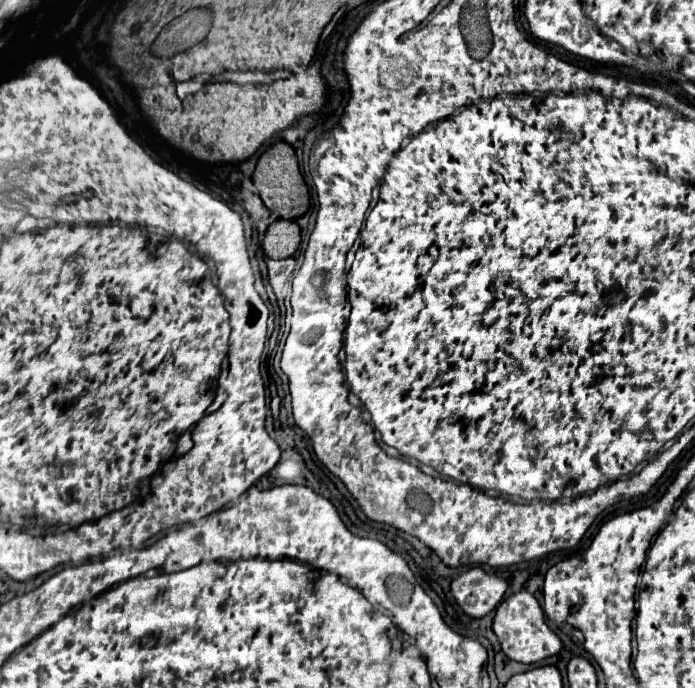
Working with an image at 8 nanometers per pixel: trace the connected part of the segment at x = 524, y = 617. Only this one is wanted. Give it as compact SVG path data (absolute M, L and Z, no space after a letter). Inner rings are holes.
M525 589L517 592L516 595L512 595L512 597L508 597L508 599L504 599L496 607L492 630L496 633L496 637L498 637L500 645L502 645L502 651L512 661L538 663L538 661L542 661L546 657L556 655L562 649L562 641L556 637L556 633L547 625L540 603L533 594ZM496 623L500 623L500 627L496 627ZM500 637L504 637L504 639L500 639Z

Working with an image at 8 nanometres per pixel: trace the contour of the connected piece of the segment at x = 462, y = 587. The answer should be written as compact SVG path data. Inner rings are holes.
M477 566L452 581L452 595L462 611L470 617L484 617L504 597L508 583L497 573Z

